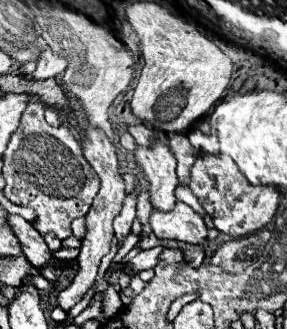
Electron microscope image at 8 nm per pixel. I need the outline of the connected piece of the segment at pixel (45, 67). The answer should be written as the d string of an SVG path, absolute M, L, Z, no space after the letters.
M44 50L36 64L38 66L32 72L32 78L34 80L48 80L48 78L56 78L58 74L62 74L66 70L66 66L68 66L68 60L54 54L52 50Z

